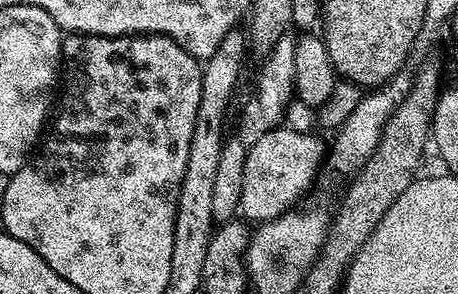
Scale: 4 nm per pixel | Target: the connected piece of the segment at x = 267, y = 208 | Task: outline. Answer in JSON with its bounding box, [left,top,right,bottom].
[238,128,324,224]

